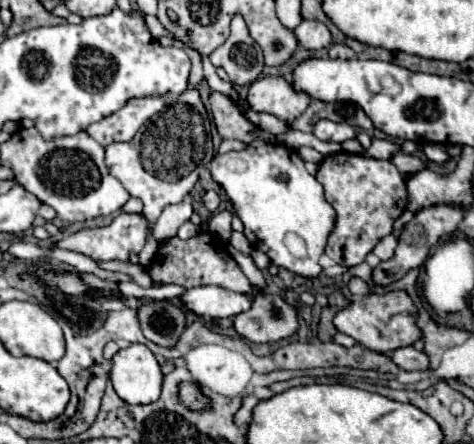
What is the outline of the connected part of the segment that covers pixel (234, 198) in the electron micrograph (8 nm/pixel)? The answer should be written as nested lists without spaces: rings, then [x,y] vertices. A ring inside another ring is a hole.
[[[284,144],[248,146],[246,150],[240,150],[240,152],[214,156],[214,160],[210,162],[210,172],[212,172],[212,178],[224,188],[226,196],[230,198],[236,216],[244,224],[244,234],[254,248],[262,250],[272,264],[282,266],[300,278],[320,276],[322,266],[318,264],[318,260],[324,254],[326,238],[330,236],[330,230],[334,228],[336,210],[326,202],[322,184],[312,174],[306,172],[304,160],[298,156],[296,150]]]

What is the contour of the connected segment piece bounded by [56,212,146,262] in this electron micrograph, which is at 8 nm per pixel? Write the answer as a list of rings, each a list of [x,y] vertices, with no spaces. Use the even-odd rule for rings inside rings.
[[[120,212],[110,226],[86,228],[86,230],[80,230],[76,234],[70,234],[70,236],[62,238],[56,244],[58,244],[58,248],[74,250],[74,252],[86,254],[86,256],[90,256],[94,260],[122,260],[122,262],[126,262],[128,260],[128,252],[138,254],[142,250],[144,242],[146,242],[146,220],[144,220],[144,216],[142,214]]]

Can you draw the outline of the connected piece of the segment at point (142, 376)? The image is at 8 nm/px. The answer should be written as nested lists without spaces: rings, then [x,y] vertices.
[[[130,344],[114,354],[110,380],[116,394],[128,404],[150,404],[160,398],[162,372],[144,344]]]

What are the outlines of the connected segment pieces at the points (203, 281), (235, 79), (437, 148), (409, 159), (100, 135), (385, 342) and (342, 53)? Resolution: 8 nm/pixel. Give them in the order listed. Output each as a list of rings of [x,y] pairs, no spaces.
[[[198,232],[196,236],[188,240],[180,240],[178,236],[172,236],[164,240],[158,248],[156,258],[148,266],[148,274],[154,280],[154,284],[180,284],[184,288],[196,288],[196,286],[220,286],[234,292],[250,292],[250,282],[238,262],[230,256],[226,246],[210,232]]]
[[[240,16],[232,18],[232,32],[228,40],[210,54],[214,66],[222,66],[232,84],[250,86],[264,68],[262,48],[250,38],[248,28]]]
[[[426,144],[426,146],[424,146],[424,156],[426,156],[426,160],[438,162],[438,164],[448,160],[448,152],[442,150],[440,144]]]
[[[396,152],[390,162],[394,162],[394,166],[402,172],[402,174],[416,174],[424,168],[422,160],[416,158],[416,156],[410,156],[410,154],[402,154],[402,152]]]
[[[164,96],[130,98],[126,106],[122,106],[112,116],[90,124],[86,132],[102,146],[108,146],[112,142],[128,142],[150,116],[164,108],[164,104]]]
[[[402,290],[390,294],[368,294],[360,302],[352,302],[348,308],[340,310],[334,316],[334,326],[338,332],[354,338],[360,346],[374,350],[378,354],[390,354],[396,348],[410,346],[420,340],[420,330],[414,320],[416,306],[412,304],[410,296]]]
[[[334,44],[334,46],[328,50],[328,56],[330,56],[330,58],[350,60],[350,58],[354,58],[356,54],[354,54],[354,50],[350,50],[350,48],[348,48],[348,46],[344,46],[344,44]]]

